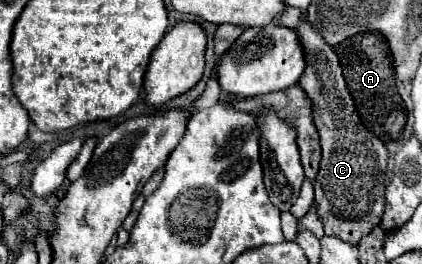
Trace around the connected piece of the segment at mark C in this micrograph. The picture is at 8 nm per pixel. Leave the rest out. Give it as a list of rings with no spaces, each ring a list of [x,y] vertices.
[[[302,20],[296,30],[308,64],[300,86],[312,102],[314,124],[318,128],[322,146],[322,162],[318,176],[314,178],[316,214],[324,224],[326,236],[336,236],[350,244],[358,244],[360,238],[380,222],[386,206],[384,190],[388,150],[386,144],[364,126],[332,46],[326,44],[326,40],[322,40],[322,36],[306,20]]]

